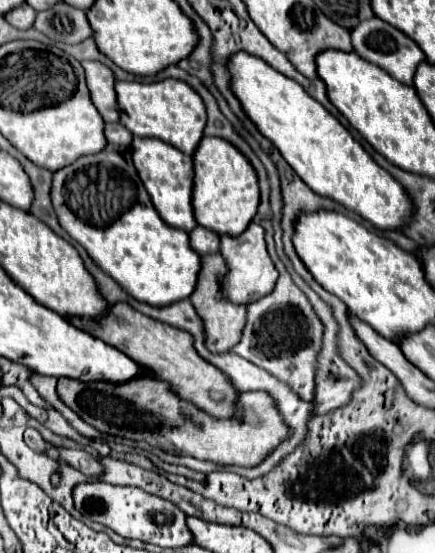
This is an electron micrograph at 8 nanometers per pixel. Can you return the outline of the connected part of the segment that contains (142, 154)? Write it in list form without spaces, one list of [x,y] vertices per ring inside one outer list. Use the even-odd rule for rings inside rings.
[[[133,138],[133,162],[135,168],[151,196],[153,206],[157,208],[159,216],[175,226],[191,232],[197,226],[191,206],[191,192],[193,192],[193,158],[177,150],[175,146],[157,140],[157,138]]]

